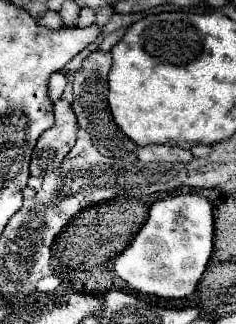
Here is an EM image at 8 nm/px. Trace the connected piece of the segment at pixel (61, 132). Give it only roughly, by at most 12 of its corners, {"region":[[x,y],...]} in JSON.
{"region":[[65,98],[55,124],[33,150],[31,176],[57,170],[77,138],[77,118]]}

